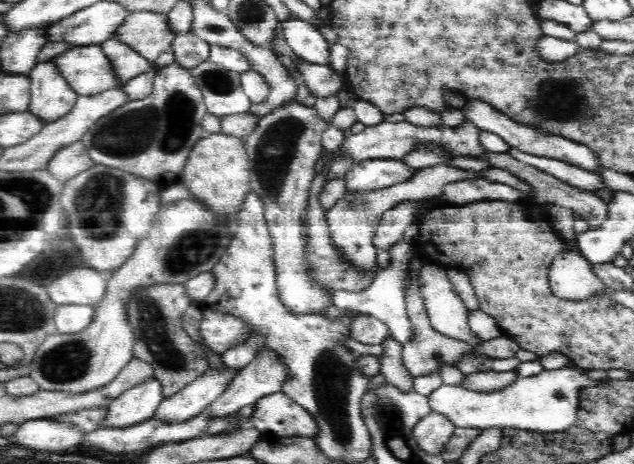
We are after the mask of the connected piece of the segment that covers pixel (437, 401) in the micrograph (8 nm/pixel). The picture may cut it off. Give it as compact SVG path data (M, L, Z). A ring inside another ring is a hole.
M571 364L564 368L542 370L532 376L518 377L507 389L472 391L468 387L442 384L428 395L428 404L455 423L455 427L487 429L515 427L526 431L563 431L577 421L580 390L592 387L597 381L588 378L586 369Z

